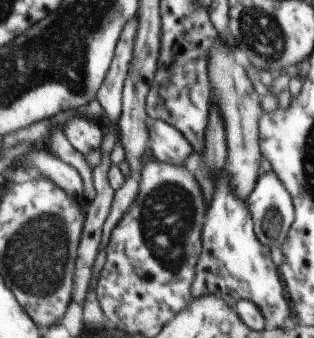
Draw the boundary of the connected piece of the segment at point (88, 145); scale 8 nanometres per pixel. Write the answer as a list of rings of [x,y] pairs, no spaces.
[[[82,115],[74,117],[65,124],[63,131],[72,147],[84,156],[100,148],[102,131],[98,122],[92,121],[92,118]]]

